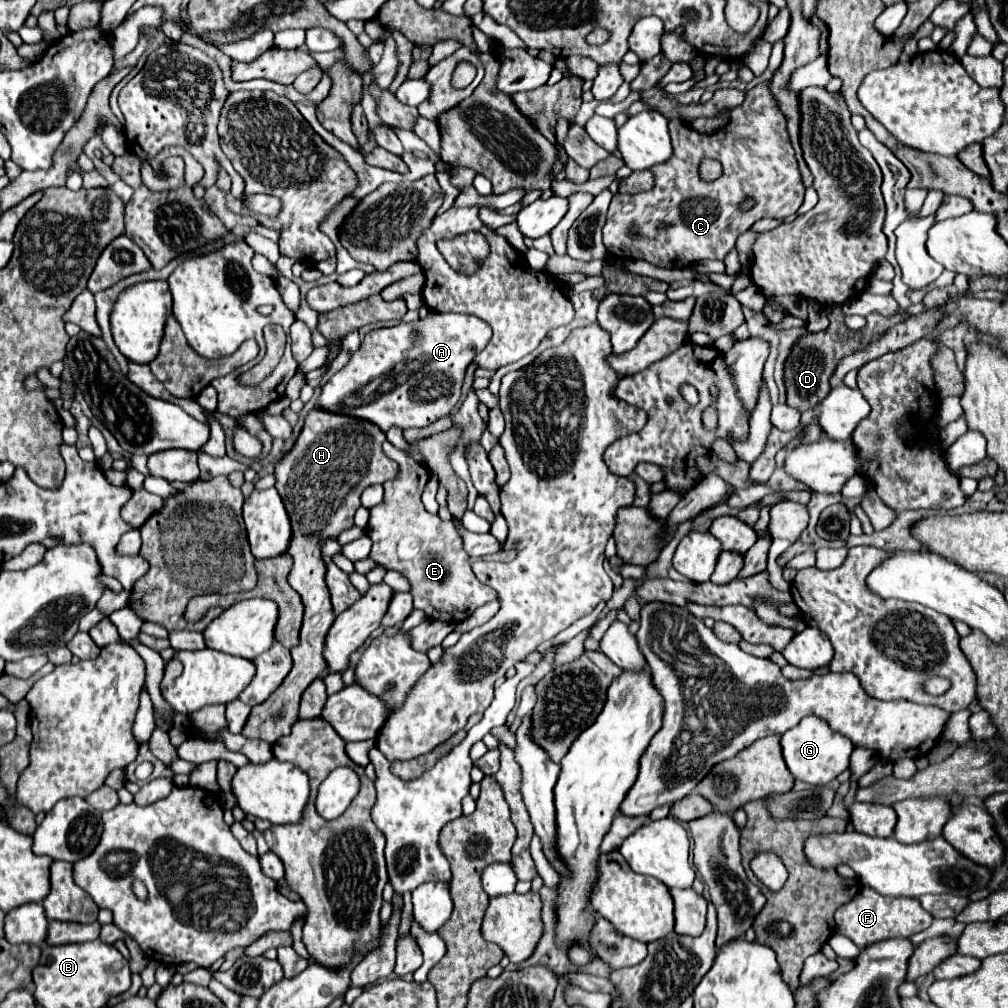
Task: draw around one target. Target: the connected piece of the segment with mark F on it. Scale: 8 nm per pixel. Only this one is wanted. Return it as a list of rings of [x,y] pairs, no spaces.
[[[870,887],[860,889],[860,893],[852,897],[852,901],[840,905],[836,909],[834,919],[836,919],[838,933],[848,937],[860,949],[864,949],[870,943],[890,939],[890,937],[910,937],[914,933],[920,933],[920,931],[928,929],[930,923],[932,923],[930,913],[926,913],[920,907],[918,899],[912,899],[912,897],[886,897],[886,895],[876,893]]]

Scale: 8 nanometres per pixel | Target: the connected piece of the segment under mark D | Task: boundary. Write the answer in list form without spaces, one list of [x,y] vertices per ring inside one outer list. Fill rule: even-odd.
[[[828,309],[828,317],[830,317],[830,327],[820,331],[820,333],[806,333],[802,335],[794,345],[792,351],[786,359],[784,365],[784,385],[786,385],[786,405],[802,411],[814,409],[818,403],[822,403],[830,391],[830,377],[838,365],[838,361],[858,349],[862,349],[862,345],[866,345],[868,341],[872,341],[874,337],[878,337],[884,329],[882,329],[882,317],[872,313],[868,317],[868,325],[864,329],[852,331],[844,325],[842,319],[842,311],[840,309]]]

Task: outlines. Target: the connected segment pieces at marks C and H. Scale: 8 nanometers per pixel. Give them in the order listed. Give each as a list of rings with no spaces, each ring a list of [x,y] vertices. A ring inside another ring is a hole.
[[[764,81],[752,87],[750,91],[746,91],[744,103],[732,109],[732,119],[724,129],[718,129],[710,135],[702,135],[692,127],[684,125],[682,121],[674,119],[670,121],[670,135],[674,147],[672,157],[662,165],[654,165],[654,169],[650,169],[656,179],[654,189],[636,195],[616,193],[612,197],[608,219],[602,233],[604,233],[604,245],[608,253],[614,255],[616,259],[644,259],[664,269],[690,267],[692,263],[702,259],[724,259],[730,253],[730,249],[734,249],[738,235],[748,231],[754,221],[762,217],[784,219],[788,215],[794,215],[802,205],[806,189],[802,185],[802,175],[786,129],[786,117],[780,111],[778,101],[770,93],[770,81]],[[704,157],[712,157],[722,163],[724,175],[720,179],[712,183],[700,179],[698,165]],[[748,197],[756,199],[756,207],[748,213],[742,213],[740,203]],[[664,221],[668,221],[670,227],[666,231],[660,231],[658,225]]]
[[[312,409],[306,415],[304,427],[294,441],[292,449],[276,463],[276,489],[282,497],[286,513],[292,525],[292,539],[288,553],[294,565],[288,573],[288,583],[302,597],[304,603],[304,625],[300,631],[300,645],[292,653],[292,671],[286,681],[270,695],[262,705],[252,707],[252,713],[242,731],[244,737],[262,739],[268,743],[278,741],[290,733],[290,727],[298,719],[300,697],[306,687],[326,671],[322,657],[324,637],[334,623],[330,605],[330,593],[324,581],[326,563],[322,561],[322,541],[338,539],[338,535],[354,525],[354,513],[360,507],[360,495],[374,483],[384,483],[394,475],[394,461],[384,451],[384,433],[368,421],[354,421],[350,417],[338,417]]]

